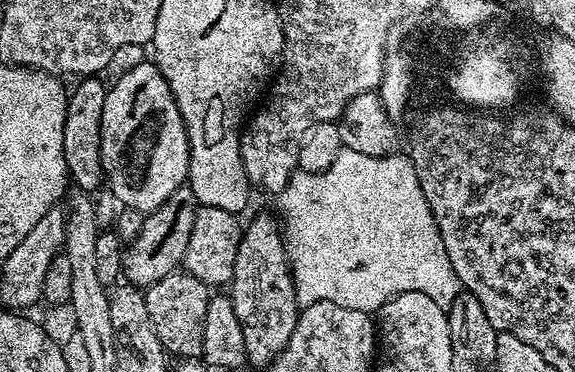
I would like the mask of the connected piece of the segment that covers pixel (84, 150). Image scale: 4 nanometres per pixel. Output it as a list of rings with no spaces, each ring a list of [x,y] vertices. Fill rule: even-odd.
[[[99,75],[81,79],[77,83],[80,85],[69,91],[66,126],[62,126],[62,150],[69,177],[79,191],[89,194],[95,193],[105,183],[102,170],[102,106],[106,102],[108,88],[100,79]]]

